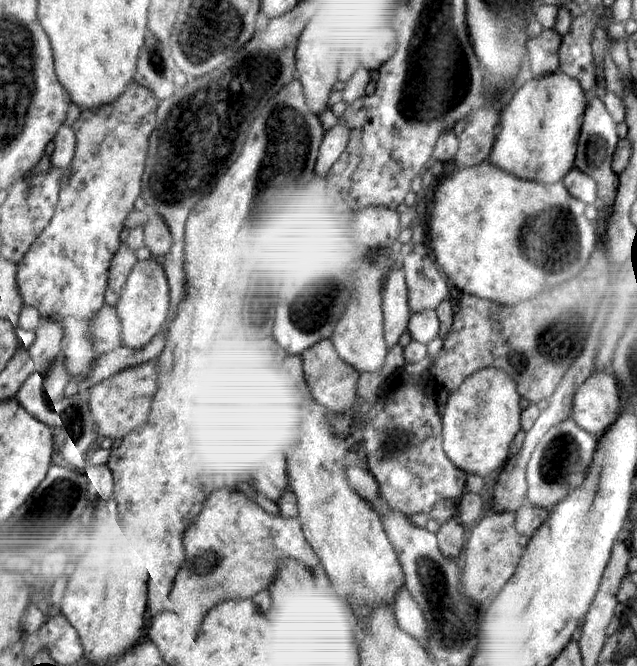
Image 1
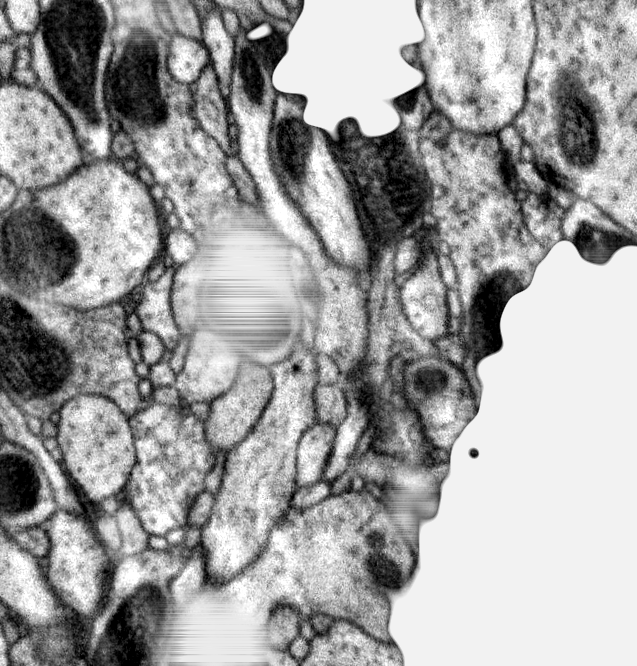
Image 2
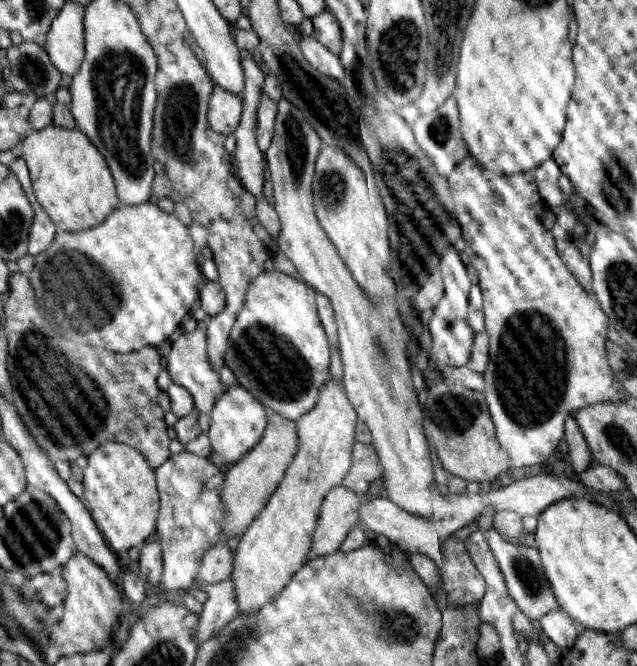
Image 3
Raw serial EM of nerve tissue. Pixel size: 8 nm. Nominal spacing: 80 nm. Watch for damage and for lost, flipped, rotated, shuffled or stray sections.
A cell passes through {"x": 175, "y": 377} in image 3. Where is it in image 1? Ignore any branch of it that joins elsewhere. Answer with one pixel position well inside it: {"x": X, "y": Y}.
{"x": 425, "y": 290}

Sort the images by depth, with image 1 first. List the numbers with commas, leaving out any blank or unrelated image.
1, 2, 3

